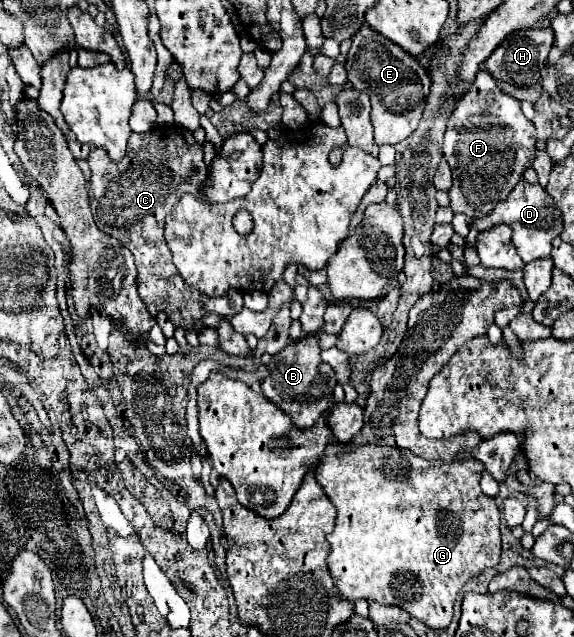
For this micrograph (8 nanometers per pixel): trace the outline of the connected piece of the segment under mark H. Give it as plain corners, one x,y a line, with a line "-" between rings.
537,28
537,30
527,30
527,32
513,32
513,36
505,38
501,42
501,48
485,60
487,72
501,82
509,82
513,86
533,86
541,80
541,68
545,66
545,58
553,46
553,30
551,28

